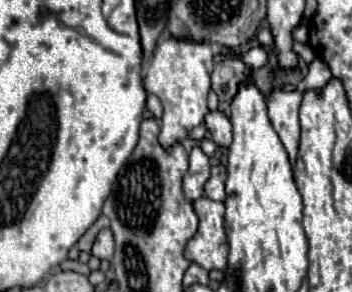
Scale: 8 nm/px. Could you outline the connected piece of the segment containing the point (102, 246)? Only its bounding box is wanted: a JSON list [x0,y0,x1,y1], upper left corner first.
[92,228,114,260]

